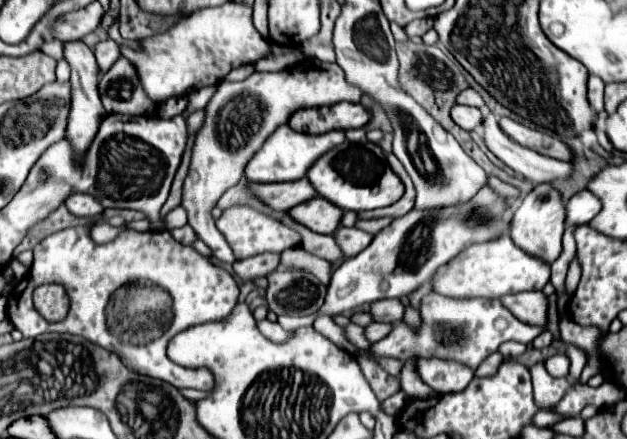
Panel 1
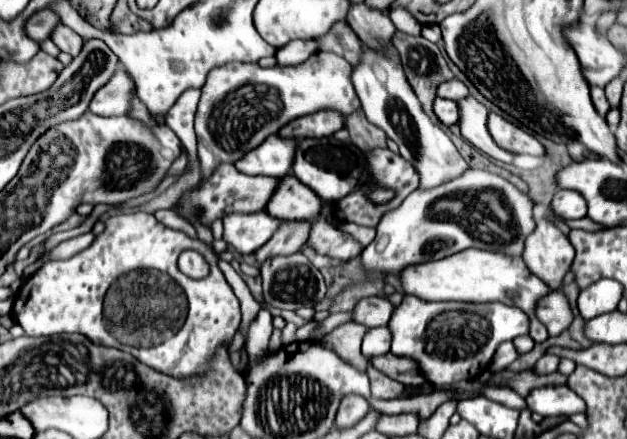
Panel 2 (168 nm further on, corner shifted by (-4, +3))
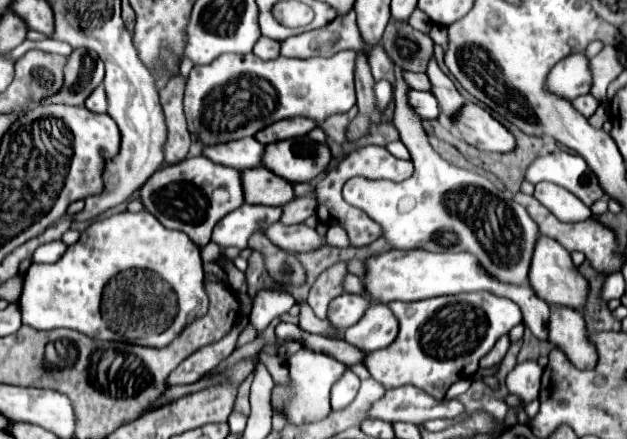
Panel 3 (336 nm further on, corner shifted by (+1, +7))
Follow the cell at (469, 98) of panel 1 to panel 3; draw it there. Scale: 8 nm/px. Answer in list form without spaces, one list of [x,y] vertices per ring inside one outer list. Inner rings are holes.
[[[404,71],[404,81],[408,83],[408,87],[412,89],[420,89],[420,91],[428,91],[430,83],[428,77],[424,73],[412,73],[412,71]]]

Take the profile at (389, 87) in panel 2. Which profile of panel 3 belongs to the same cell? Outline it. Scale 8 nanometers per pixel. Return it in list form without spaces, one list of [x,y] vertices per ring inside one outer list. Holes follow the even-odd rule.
[[[386,79],[376,81],[374,93],[376,93],[376,99],[378,99],[378,113],[382,113],[384,107],[386,107],[386,105],[390,103],[390,99],[392,99],[392,85],[390,85]]]

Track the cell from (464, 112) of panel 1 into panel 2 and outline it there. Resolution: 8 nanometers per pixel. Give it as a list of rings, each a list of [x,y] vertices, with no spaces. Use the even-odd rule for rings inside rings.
[[[437,97],[433,103],[433,109],[437,113],[437,117],[445,123],[445,125],[455,125],[459,119],[459,111],[457,111],[457,103],[449,101],[449,99],[441,99]]]

